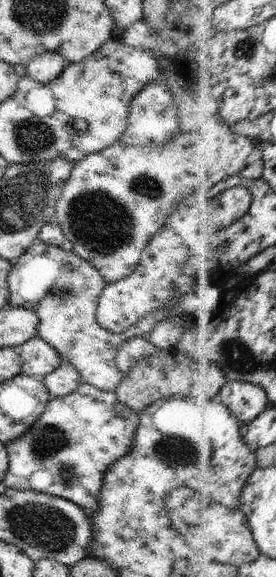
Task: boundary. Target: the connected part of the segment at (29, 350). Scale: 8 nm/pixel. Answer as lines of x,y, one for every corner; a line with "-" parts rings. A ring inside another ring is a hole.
38,335
18,348
22,373
37,378
48,376
61,363
60,355

